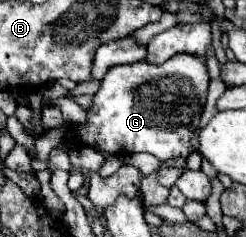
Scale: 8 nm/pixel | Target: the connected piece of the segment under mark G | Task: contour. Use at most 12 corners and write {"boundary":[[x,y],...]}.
{"boundary":[[207,65],[111,67],[65,139],[187,157]]}

